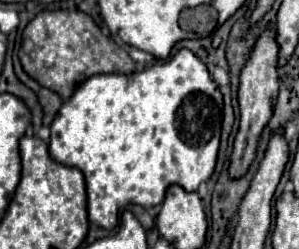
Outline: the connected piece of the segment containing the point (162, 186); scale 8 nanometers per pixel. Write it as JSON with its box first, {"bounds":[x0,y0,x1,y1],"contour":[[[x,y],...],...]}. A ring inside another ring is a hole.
{"bounds":[50,50,224,230],"contour":[[[180,50],[176,56],[172,56],[169,60],[158,61],[150,68],[142,70],[142,72],[134,72],[134,74],[98,74],[88,78],[84,84],[80,84],[76,88],[76,92],[72,94],[70,100],[66,100],[62,104],[62,108],[58,110],[52,126],[50,126],[50,156],[66,166],[74,166],[84,174],[86,180],[87,193],[87,213],[90,222],[104,228],[113,230],[117,227],[118,216],[122,212],[124,206],[128,204],[142,204],[144,208],[152,208],[156,204],[160,204],[164,200],[166,188],[172,184],[182,186],[188,192],[196,192],[198,186],[206,180],[210,180],[214,168],[216,168],[216,156],[218,156],[218,146],[220,146],[220,128],[222,128],[222,110],[224,110],[224,102],[222,102],[222,92],[218,90],[216,82],[212,80],[212,76],[208,74],[208,68],[204,66],[204,62],[200,62],[190,50]]]}

